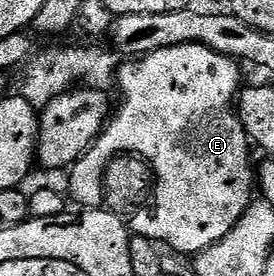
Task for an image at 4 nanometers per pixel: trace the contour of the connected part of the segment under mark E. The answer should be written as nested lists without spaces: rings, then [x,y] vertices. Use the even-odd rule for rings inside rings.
[[[175,45],[174,47],[166,47],[162,51],[154,51],[153,53],[148,53],[144,57],[139,59],[128,59],[121,64],[118,74],[118,89],[124,92],[125,101],[121,103],[120,110],[113,112],[111,114],[110,120],[107,125],[104,127],[104,132],[100,134],[99,137],[96,138],[96,141],[88,150],[86,150],[81,157],[76,161],[75,165],[71,166],[70,172],[67,174],[68,177],[68,189],[67,192],[70,194],[72,192],[72,197],[74,200],[80,204],[80,207],[84,209],[96,209],[96,201],[100,201],[100,169],[104,169],[104,161],[108,161],[108,157],[112,157],[112,153],[116,153],[116,149],[140,149],[140,153],[148,153],[148,157],[152,157],[152,161],[156,161],[156,169],[160,169],[160,184],[161,188],[158,194],[157,199],[155,200],[154,211],[152,213],[148,213],[146,215],[142,215],[141,217],[136,217],[134,224],[137,225],[139,236],[145,237],[146,239],[150,239],[154,243],[161,243],[160,241],[165,241],[168,245],[173,245],[171,247],[177,254],[180,255],[195,255],[201,253],[203,249],[210,248],[214,243],[218,243],[221,241],[227,233],[229,233],[233,227],[238,223],[238,219],[242,219],[242,215],[247,211],[248,206],[252,204],[254,200],[254,194],[252,194],[252,189],[254,193],[254,165],[252,169],[252,161],[248,158],[248,149],[250,150],[250,142],[248,136],[246,135],[246,131],[242,127],[242,123],[240,122],[240,116],[236,114],[236,99],[242,88],[242,82],[240,82],[240,69],[241,66],[237,64],[233,58],[227,57],[226,55],[222,55],[218,51],[214,51],[210,47],[206,47],[205,45]]]

